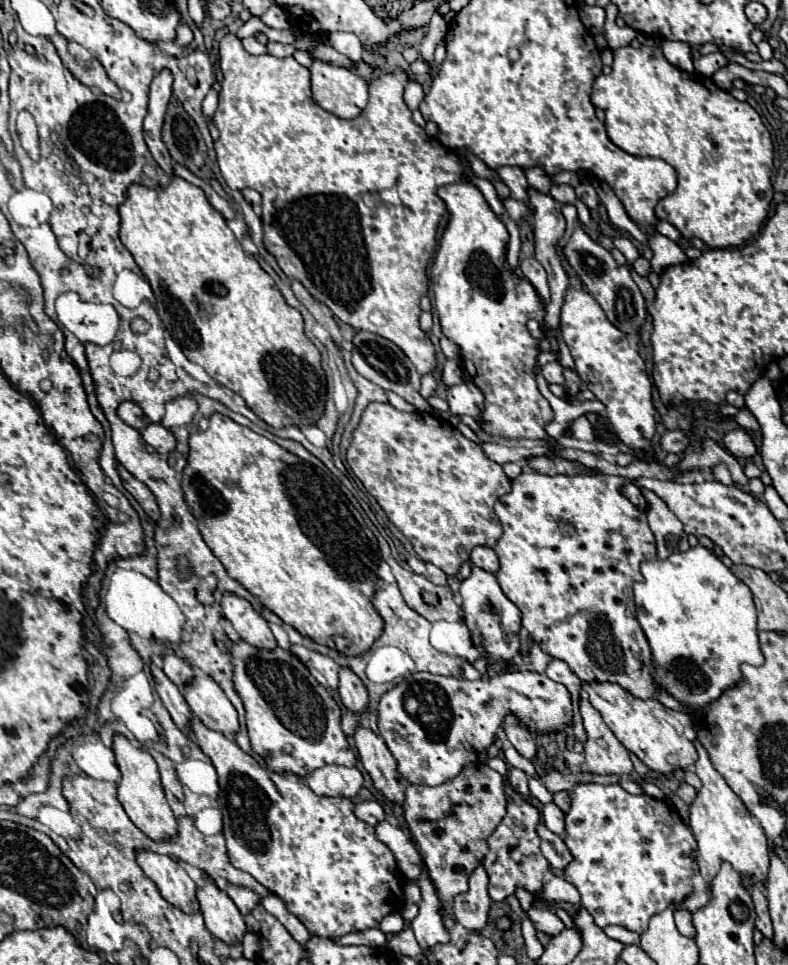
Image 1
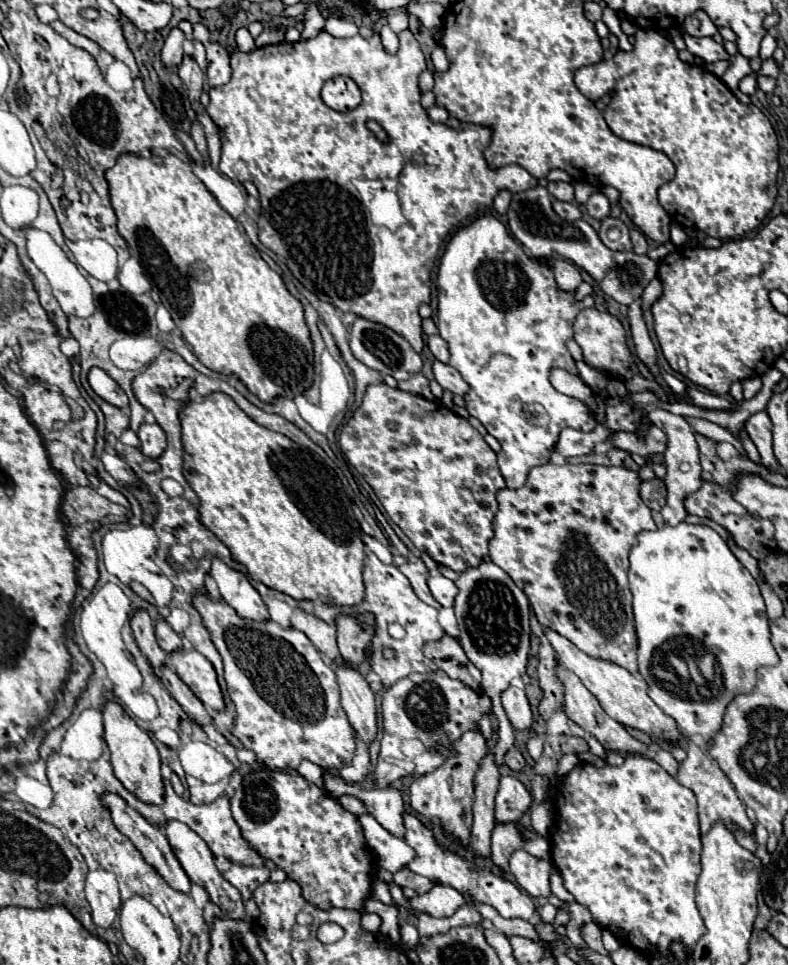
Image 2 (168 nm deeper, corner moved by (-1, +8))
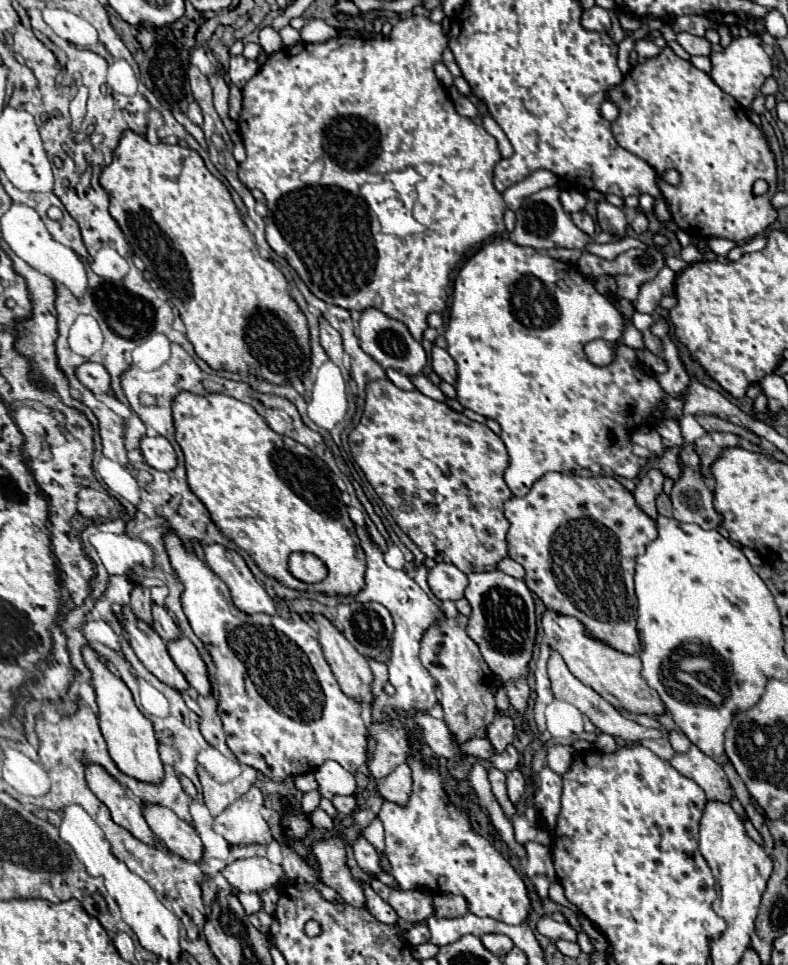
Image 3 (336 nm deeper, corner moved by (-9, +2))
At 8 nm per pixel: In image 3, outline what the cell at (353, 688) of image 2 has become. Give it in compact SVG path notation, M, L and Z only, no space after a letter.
M310 615L318 625L318 641L342 691L362 705L372 703L372 671L368 661L324 615Z

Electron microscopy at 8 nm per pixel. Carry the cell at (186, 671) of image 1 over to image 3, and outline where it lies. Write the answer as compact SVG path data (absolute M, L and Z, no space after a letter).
M152 603L152 627L154 627L154 631L156 631L164 641L178 639L178 633L180 633L180 631L178 631L174 619L170 617L170 613L168 613L164 607L160 607L160 605L156 605L156 603Z

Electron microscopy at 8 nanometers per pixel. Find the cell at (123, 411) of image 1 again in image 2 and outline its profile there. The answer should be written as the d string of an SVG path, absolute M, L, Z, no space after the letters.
M92 369L92 371L88 373L88 381L90 381L92 389L96 391L96 395L100 395L104 401L108 401L108 403L112 403L114 407L120 407L120 409L128 407L128 397L126 397L126 393L124 393L124 391L118 387L118 383L116 383L112 377L108 377L102 369Z

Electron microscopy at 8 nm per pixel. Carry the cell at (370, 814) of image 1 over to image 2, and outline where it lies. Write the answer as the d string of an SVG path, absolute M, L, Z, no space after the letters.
M342 795L342 797L338 797L338 801L340 801L340 805L342 805L346 811L350 811L350 813L354 813L354 815L366 815L366 813L368 813L368 811L366 811L366 805L364 805L360 799L352 797L352 795Z

